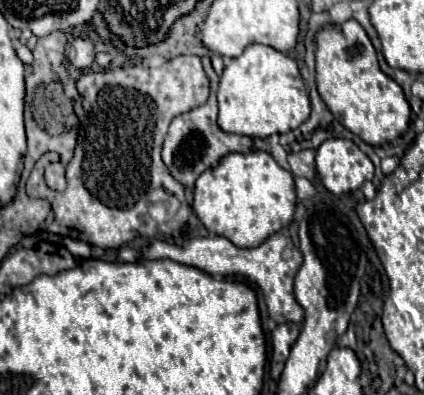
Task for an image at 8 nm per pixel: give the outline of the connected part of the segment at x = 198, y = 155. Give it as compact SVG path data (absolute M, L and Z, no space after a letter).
M204 56L202 58L202 66L204 66L204 72L208 74L210 78L210 98L204 106L196 108L196 110L190 110L190 112L184 112L180 116L176 116L172 122L170 122L170 130L166 134L166 140L164 140L164 148L162 148L162 160L164 164L168 166L170 174L182 182L186 188L192 188L196 178L218 164L218 160L224 156L224 154L230 154L230 152L250 152L252 148L252 138L250 136L240 136L240 134L226 134L218 128L216 124L216 112L218 112L218 106L216 106L216 88L218 88L218 76L216 72L212 70L210 66L210 58Z

